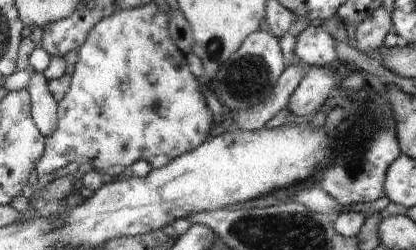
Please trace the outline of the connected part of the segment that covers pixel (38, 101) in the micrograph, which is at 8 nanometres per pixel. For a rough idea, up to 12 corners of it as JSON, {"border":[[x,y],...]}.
{"border":[[42,73],[31,79],[31,117],[48,139],[58,126],[58,102]]}

